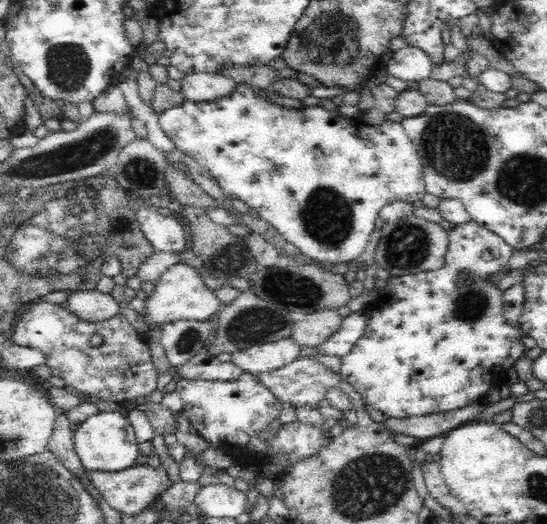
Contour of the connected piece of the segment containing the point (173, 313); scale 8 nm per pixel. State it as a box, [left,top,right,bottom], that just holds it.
[142,262,223,330]

